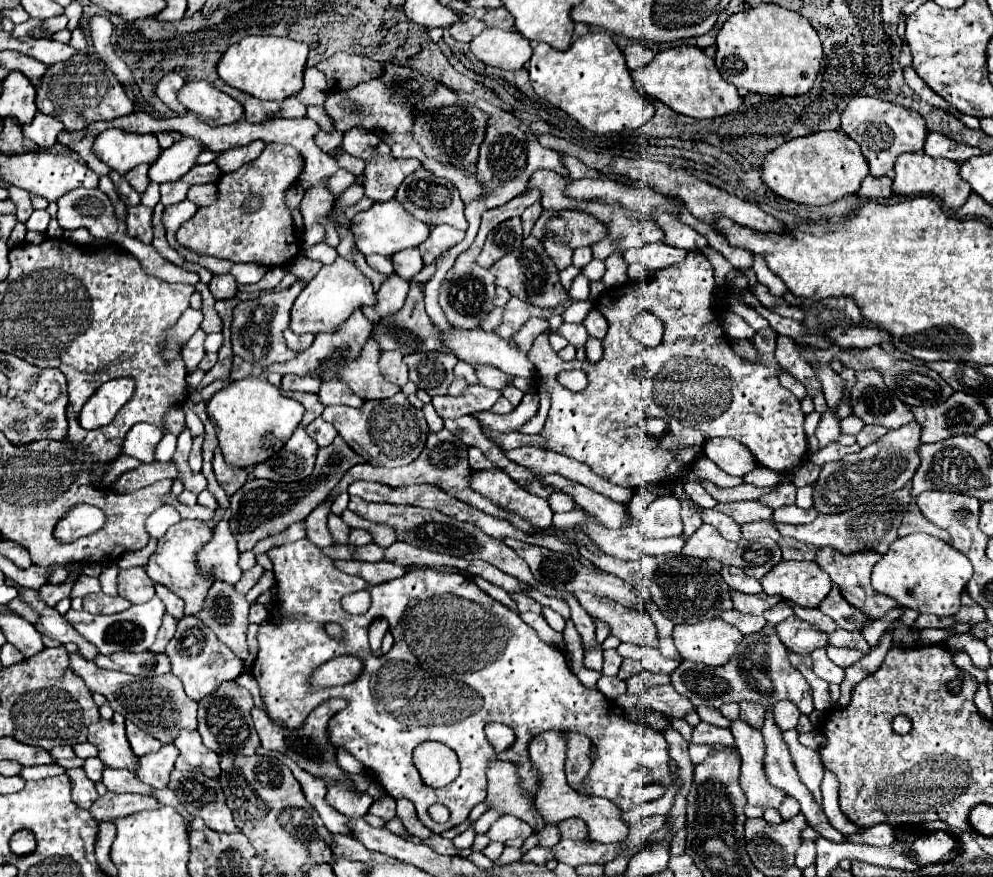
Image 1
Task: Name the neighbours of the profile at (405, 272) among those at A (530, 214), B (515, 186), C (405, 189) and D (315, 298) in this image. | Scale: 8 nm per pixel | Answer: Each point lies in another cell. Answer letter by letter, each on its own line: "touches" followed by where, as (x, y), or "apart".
A: apart
B: apart
C: apart
D: apart

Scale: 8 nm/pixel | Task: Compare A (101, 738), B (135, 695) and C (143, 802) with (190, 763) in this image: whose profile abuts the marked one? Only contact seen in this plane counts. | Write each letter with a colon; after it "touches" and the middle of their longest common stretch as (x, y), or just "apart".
A: apart
B: touches (183, 729)
C: apart

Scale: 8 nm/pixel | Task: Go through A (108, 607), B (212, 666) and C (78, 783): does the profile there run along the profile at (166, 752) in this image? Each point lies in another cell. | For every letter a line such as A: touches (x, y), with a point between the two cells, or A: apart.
A: apart
B: apart
C: apart

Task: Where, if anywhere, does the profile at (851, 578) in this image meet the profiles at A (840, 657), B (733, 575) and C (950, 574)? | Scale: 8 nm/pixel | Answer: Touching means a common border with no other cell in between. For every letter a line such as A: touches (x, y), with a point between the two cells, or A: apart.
A: apart
B: apart
C: touches (875, 589)

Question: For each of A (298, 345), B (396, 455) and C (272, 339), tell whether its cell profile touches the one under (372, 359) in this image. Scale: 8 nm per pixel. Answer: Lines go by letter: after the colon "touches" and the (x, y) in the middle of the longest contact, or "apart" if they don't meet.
A: apart
B: touches (381, 398)
C: apart

